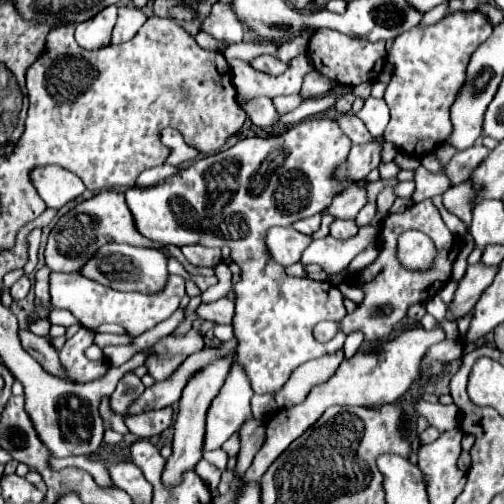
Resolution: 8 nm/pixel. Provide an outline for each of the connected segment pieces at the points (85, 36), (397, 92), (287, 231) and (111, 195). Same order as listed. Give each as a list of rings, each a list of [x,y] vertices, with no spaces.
[[[109,6],[109,8],[101,10],[93,18],[89,18],[87,22],[77,24],[75,40],[85,50],[99,50],[103,46],[109,46],[115,18],[117,18],[117,6]]]
[[[455,12],[441,22],[423,30],[411,28],[395,38],[387,60],[395,66],[391,82],[385,90],[385,102],[391,110],[391,120],[385,129],[385,140],[407,154],[425,152],[443,142],[451,134],[449,106],[465,82],[465,68],[471,54],[491,34],[489,22],[479,12]]]
[[[271,228],[267,234],[267,248],[281,266],[291,266],[301,260],[303,250],[311,244],[311,236],[295,228]]]
[[[103,190],[89,200],[83,200],[73,210],[69,210],[49,232],[47,248],[45,248],[45,262],[51,272],[77,272],[95,252],[107,242],[125,242],[131,246],[149,246],[161,248],[161,244],[143,238],[133,222],[133,216],[125,204],[123,192],[117,190]]]

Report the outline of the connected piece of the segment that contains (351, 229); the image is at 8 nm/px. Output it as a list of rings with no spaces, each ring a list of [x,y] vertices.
[[[335,220],[331,224],[331,236],[333,238],[339,238],[339,240],[345,240],[345,238],[351,238],[359,232],[359,226],[355,224],[355,220]]]

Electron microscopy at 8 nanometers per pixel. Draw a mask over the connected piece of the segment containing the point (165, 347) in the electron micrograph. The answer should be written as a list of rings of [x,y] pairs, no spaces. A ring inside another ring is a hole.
[[[191,328],[183,336],[169,334],[157,340],[157,344],[153,344],[151,348],[143,350],[143,354],[147,354],[145,358],[147,374],[155,382],[161,382],[161,378],[169,378],[169,374],[173,374],[173,370],[181,366],[181,358],[187,358],[189,354],[193,354],[193,350],[203,350],[203,348],[205,342],[197,328]]]

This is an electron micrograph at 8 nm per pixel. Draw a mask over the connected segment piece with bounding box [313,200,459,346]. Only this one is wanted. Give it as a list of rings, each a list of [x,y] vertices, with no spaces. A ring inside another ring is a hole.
[[[431,200],[413,204],[413,208],[409,208],[403,214],[391,214],[383,220],[381,224],[381,232],[379,232],[379,240],[381,240],[381,254],[379,258],[369,264],[367,268],[363,268],[359,272],[359,286],[365,292],[365,300],[361,306],[357,306],[357,310],[353,314],[347,314],[343,318],[343,322],[335,324],[335,322],[321,322],[315,326],[313,334],[319,342],[331,340],[337,330],[343,330],[345,334],[353,332],[353,330],[361,330],[365,334],[363,346],[377,346],[377,342],[385,342],[391,338],[391,330],[393,326],[405,318],[407,308],[411,304],[417,302],[425,302],[431,296],[435,296],[445,282],[451,278],[451,266],[459,254],[459,238],[453,236],[441,214],[437,212],[437,208],[431,204]],[[405,230],[419,230],[423,234],[427,234],[437,249],[437,255],[434,260],[433,266],[425,272],[409,271],[401,266],[401,262],[397,262],[397,238],[405,232]]]

